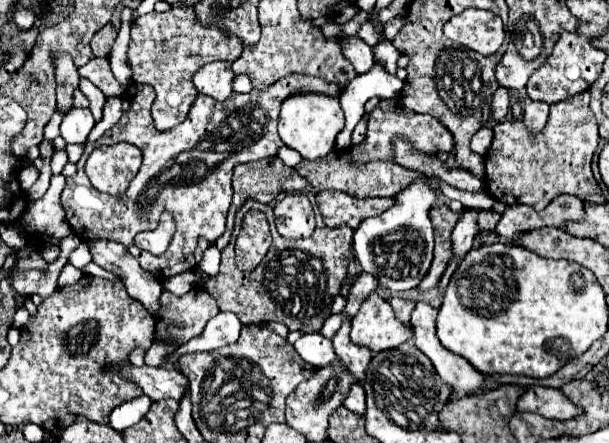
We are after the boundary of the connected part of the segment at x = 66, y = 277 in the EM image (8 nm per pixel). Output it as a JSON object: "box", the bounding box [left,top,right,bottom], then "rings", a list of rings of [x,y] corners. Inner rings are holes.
{"box":[57,264,83,288],"rings":[[[67,264],[67,266],[63,268],[63,272],[59,275],[57,286],[59,286],[59,288],[63,288],[63,286],[71,286],[71,284],[75,284],[81,276],[83,276],[83,274],[81,274],[81,270],[77,270],[75,266]]]}

